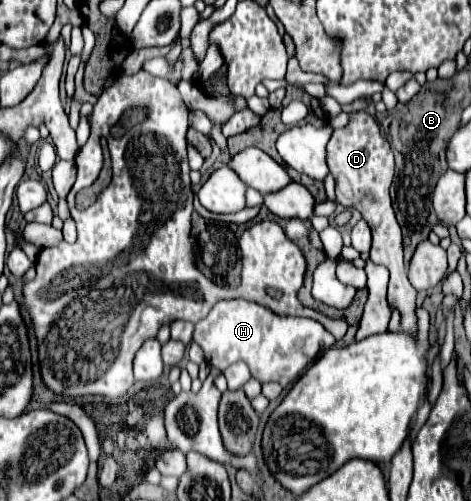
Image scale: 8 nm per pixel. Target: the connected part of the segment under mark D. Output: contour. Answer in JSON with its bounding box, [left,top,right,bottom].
[327,112,417,334]

